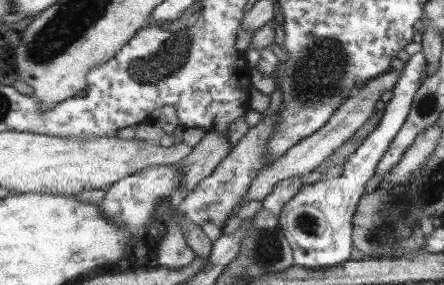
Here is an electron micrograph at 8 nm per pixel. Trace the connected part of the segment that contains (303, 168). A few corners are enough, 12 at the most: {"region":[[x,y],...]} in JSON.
{"region":[[402,70],[370,80],[324,128],[266,164],[240,207],[304,178],[374,115]]}

